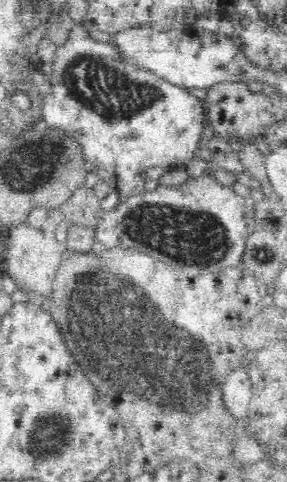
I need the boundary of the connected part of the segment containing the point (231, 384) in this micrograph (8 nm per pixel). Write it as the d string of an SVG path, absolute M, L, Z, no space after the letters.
M233 370L218 387L222 391L222 400L229 413L242 422L246 418L252 397L252 383L246 370Z

